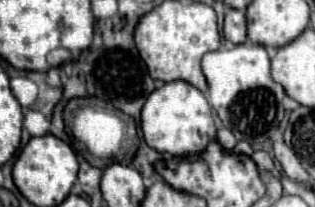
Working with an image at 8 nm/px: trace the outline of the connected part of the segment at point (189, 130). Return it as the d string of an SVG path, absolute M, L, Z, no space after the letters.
M185 81L165 83L149 95L141 111L141 129L151 149L159 153L169 153L173 157L199 155L205 151L209 141L217 139L217 119L211 105L197 87Z

